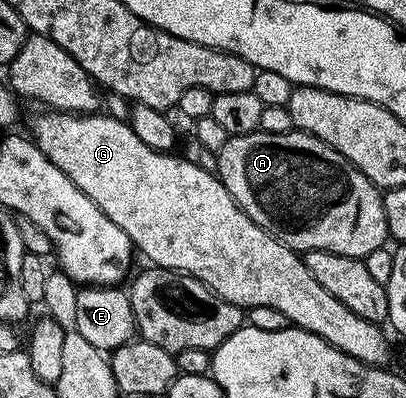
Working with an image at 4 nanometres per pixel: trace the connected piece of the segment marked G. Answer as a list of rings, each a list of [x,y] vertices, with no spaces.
[[[52,109],[42,110],[42,115],[37,115],[33,119],[33,132],[31,138],[37,144],[37,148],[51,160],[56,167],[63,169],[63,173],[67,173],[67,177],[71,177],[71,181],[83,193],[87,193],[87,197],[91,197],[91,201],[95,201],[95,205],[99,205],[99,209],[107,217],[111,217],[111,221],[115,221],[115,225],[119,225],[119,229],[123,229],[123,233],[127,233],[127,237],[132,241],[134,248],[138,252],[141,251],[149,258],[148,262],[155,267],[166,267],[172,271],[181,271],[184,275],[193,275],[199,281],[203,281],[203,285],[207,285],[218,295],[227,301],[231,301],[235,305],[246,309],[251,307],[270,307],[271,309],[279,309],[279,313],[283,313],[283,317],[289,319],[290,324],[295,327],[302,327],[305,331],[315,333],[319,337],[323,337],[323,341],[327,341],[333,347],[338,347],[343,353],[347,353],[351,357],[355,357],[361,363],[367,363],[370,367],[385,367],[389,359],[389,339],[381,332],[382,328],[375,323],[368,323],[363,317],[359,317],[355,313],[351,313],[351,309],[347,309],[339,301],[335,301],[335,297],[331,297],[331,293],[327,293],[327,289],[323,289],[323,285],[319,285],[319,281],[315,281],[315,277],[311,277],[311,273],[307,269],[304,258],[298,252],[286,247],[278,239],[274,239],[269,232],[263,230],[255,221],[251,221],[251,217],[247,217],[247,213],[243,213],[243,209],[231,197],[231,193],[226,189],[221,180],[217,178],[212,170],[209,171],[205,167],[200,167],[197,163],[192,163],[189,159],[180,159],[177,153],[166,153],[164,151],[156,151],[147,145],[143,145],[143,141],[139,141],[139,137],[135,137],[130,124],[123,118],[116,119],[113,115],[105,115],[106,113],[94,113],[91,115],[71,115],[67,111],[54,111]]]

